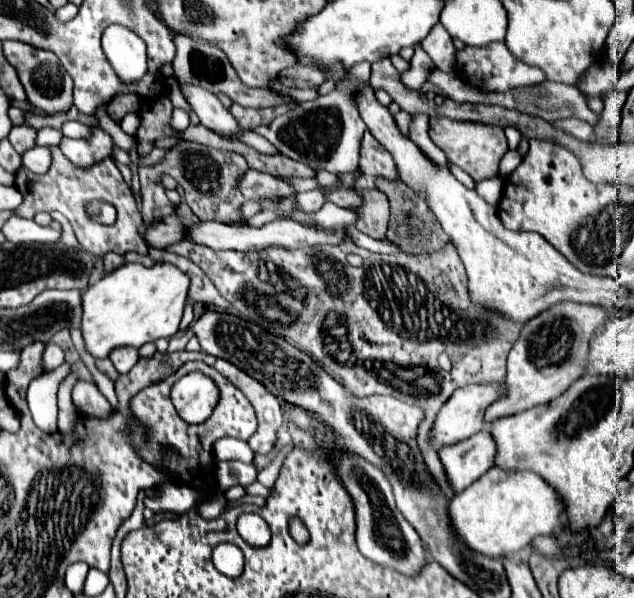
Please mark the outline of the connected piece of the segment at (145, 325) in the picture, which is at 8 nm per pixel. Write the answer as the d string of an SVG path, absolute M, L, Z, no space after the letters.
M126 262L88 286L88 290L82 292L82 338L88 354L94 358L108 358L114 348L140 348L146 342L174 336L182 320L188 284L190 278L172 264L156 262L146 268Z

